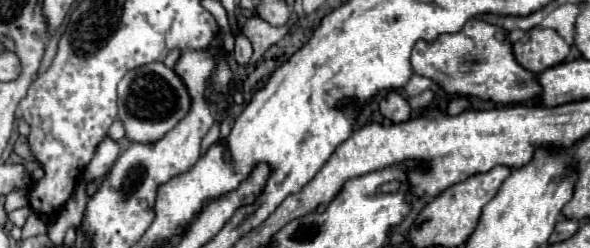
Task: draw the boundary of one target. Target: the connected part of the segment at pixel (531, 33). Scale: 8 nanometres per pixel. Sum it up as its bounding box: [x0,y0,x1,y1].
[514,28,570,72]

